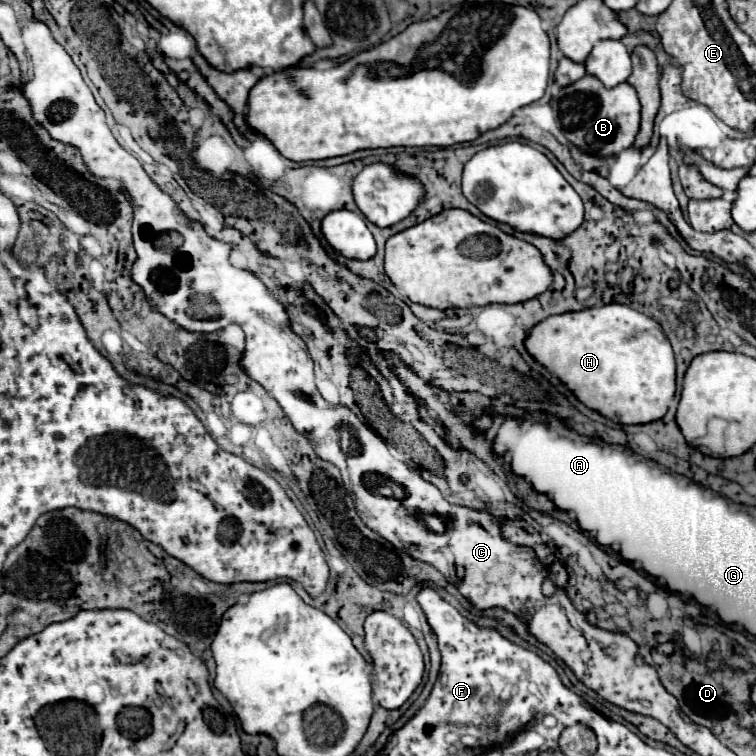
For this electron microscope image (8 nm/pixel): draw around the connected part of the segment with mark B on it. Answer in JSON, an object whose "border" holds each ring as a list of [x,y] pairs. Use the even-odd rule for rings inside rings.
{"border":[[[584,75],[568,87],[552,85],[552,103],[558,107],[562,131],[570,143],[584,147],[596,157],[614,157],[630,147],[640,129],[640,99],[630,83],[620,83],[612,89],[604,87],[594,75]]]}

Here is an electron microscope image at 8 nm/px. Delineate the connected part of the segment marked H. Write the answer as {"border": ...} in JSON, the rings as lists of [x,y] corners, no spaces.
{"border":[[[610,303],[602,307],[592,307],[574,313],[552,315],[538,323],[528,339],[528,353],[552,371],[568,389],[588,407],[622,425],[644,425],[658,421],[666,415],[668,405],[676,393],[676,359],[672,345],[660,323],[652,317],[620,303]]]}

